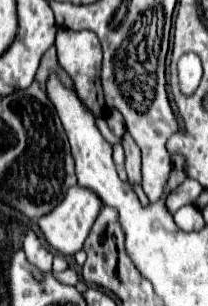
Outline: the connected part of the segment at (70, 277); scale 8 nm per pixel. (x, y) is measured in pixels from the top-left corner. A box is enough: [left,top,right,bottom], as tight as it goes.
[52,268,80,286]

